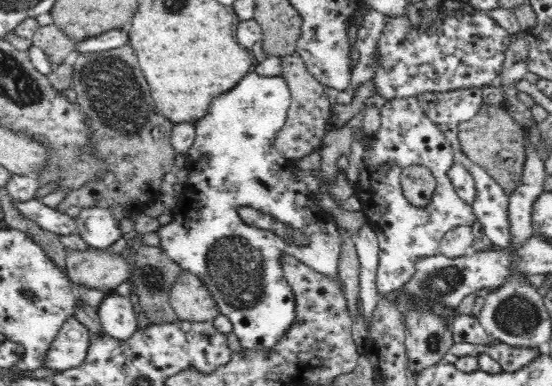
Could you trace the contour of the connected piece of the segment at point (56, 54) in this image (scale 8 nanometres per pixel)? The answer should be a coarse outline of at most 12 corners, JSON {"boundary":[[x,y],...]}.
{"boundary":[[55,24],[32,39],[53,66],[75,51],[76,42]]}

